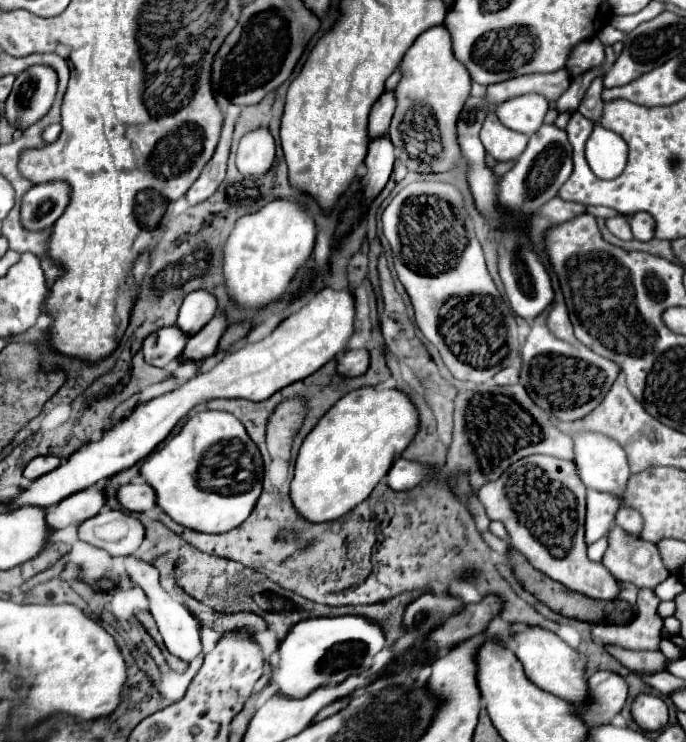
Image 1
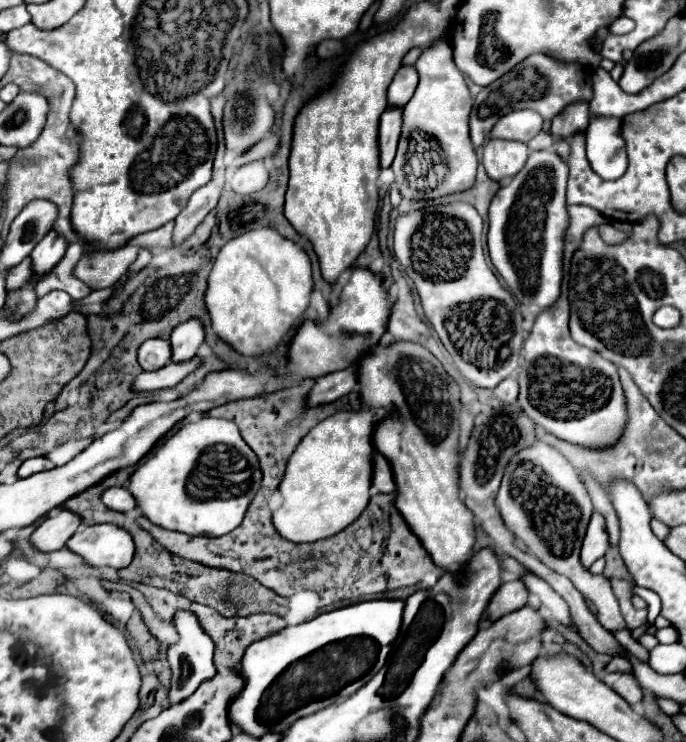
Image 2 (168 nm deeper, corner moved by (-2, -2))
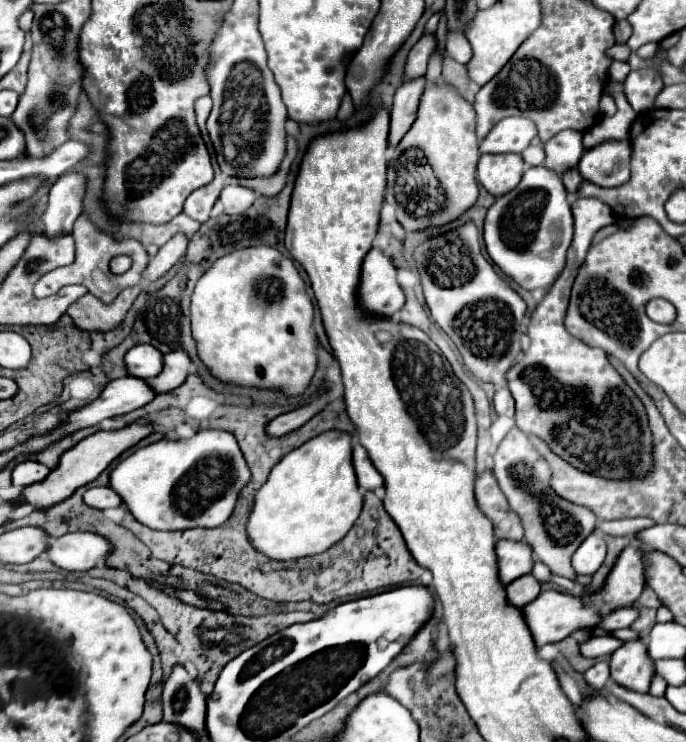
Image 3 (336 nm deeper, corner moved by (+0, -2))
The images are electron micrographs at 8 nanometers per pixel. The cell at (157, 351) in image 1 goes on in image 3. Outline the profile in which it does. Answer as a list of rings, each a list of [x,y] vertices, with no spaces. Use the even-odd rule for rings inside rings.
[[[150,345],[132,347],[126,353],[124,361],[126,361],[128,375],[134,375],[144,381],[152,379],[154,375],[158,375],[158,371],[162,371],[162,353]]]

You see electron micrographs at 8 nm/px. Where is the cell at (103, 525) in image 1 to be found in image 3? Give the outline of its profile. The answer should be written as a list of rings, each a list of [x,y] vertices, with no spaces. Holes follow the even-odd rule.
[[[70,533],[48,541],[48,559],[66,571],[88,571],[98,559],[106,557],[110,545],[104,543],[100,535],[90,533]]]

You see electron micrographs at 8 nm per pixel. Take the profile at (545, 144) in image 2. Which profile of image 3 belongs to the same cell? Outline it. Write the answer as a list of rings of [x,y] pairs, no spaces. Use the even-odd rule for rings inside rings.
[[[530,145],[526,153],[522,153],[522,159],[528,167],[538,167],[544,161],[544,149],[542,145]]]

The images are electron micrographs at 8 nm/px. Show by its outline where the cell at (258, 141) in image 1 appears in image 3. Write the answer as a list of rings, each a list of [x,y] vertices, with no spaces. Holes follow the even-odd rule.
[[[228,185],[222,189],[222,195],[220,195],[220,203],[224,205],[226,215],[244,213],[254,203],[254,199],[256,199],[256,193],[240,185]]]

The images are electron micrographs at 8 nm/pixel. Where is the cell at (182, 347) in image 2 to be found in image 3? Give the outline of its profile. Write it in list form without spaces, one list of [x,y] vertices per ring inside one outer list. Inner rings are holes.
[[[172,351],[170,355],[164,355],[162,373],[150,379],[148,385],[156,395],[170,393],[184,383],[184,379],[188,377],[188,369],[190,369],[190,357],[184,351]]]

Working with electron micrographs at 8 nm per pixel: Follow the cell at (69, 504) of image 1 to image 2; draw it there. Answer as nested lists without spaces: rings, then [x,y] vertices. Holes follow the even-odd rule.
[[[56,509],[40,523],[40,527],[32,533],[30,541],[40,551],[56,551],[66,545],[70,535],[76,533],[80,525],[82,517],[78,513],[68,509]]]

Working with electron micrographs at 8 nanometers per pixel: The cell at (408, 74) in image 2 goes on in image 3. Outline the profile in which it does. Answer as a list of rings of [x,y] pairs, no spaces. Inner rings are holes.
[[[434,33],[424,35],[410,51],[408,61],[406,61],[406,79],[416,79],[416,75],[424,75],[426,73],[426,63],[430,59],[430,55],[436,49],[436,37]]]

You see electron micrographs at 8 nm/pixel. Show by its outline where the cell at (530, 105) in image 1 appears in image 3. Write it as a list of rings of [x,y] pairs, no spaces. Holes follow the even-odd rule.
[[[506,117],[482,139],[480,153],[522,153],[534,137],[534,123],[522,117]]]

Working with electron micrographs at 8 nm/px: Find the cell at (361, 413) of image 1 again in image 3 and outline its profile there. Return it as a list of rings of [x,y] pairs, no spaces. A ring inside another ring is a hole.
[[[326,431],[302,447],[290,451],[268,475],[268,481],[256,491],[250,519],[246,523],[246,535],[250,545],[274,561],[290,561],[324,553],[338,543],[356,523],[362,509],[362,493],[356,485],[356,473],[352,469],[352,441],[354,437],[344,431]]]

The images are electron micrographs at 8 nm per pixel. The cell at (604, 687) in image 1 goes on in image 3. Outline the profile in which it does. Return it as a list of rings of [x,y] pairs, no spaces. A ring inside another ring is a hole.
[[[642,639],[624,641],[610,657],[610,679],[632,691],[648,693],[654,673],[654,661]]]

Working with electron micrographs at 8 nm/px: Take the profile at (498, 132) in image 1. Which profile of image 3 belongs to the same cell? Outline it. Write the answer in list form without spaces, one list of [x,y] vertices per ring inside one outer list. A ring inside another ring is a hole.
[[[500,153],[500,155],[482,155],[478,163],[478,181],[482,187],[494,195],[510,193],[524,175],[524,161],[516,153]]]

